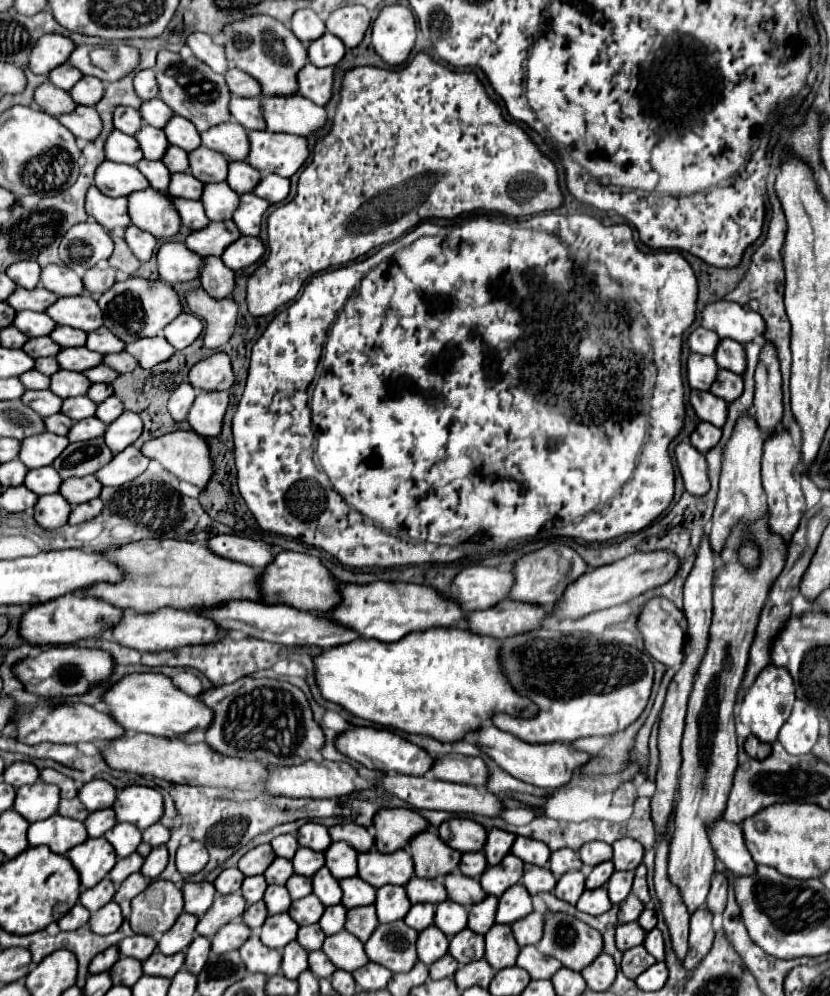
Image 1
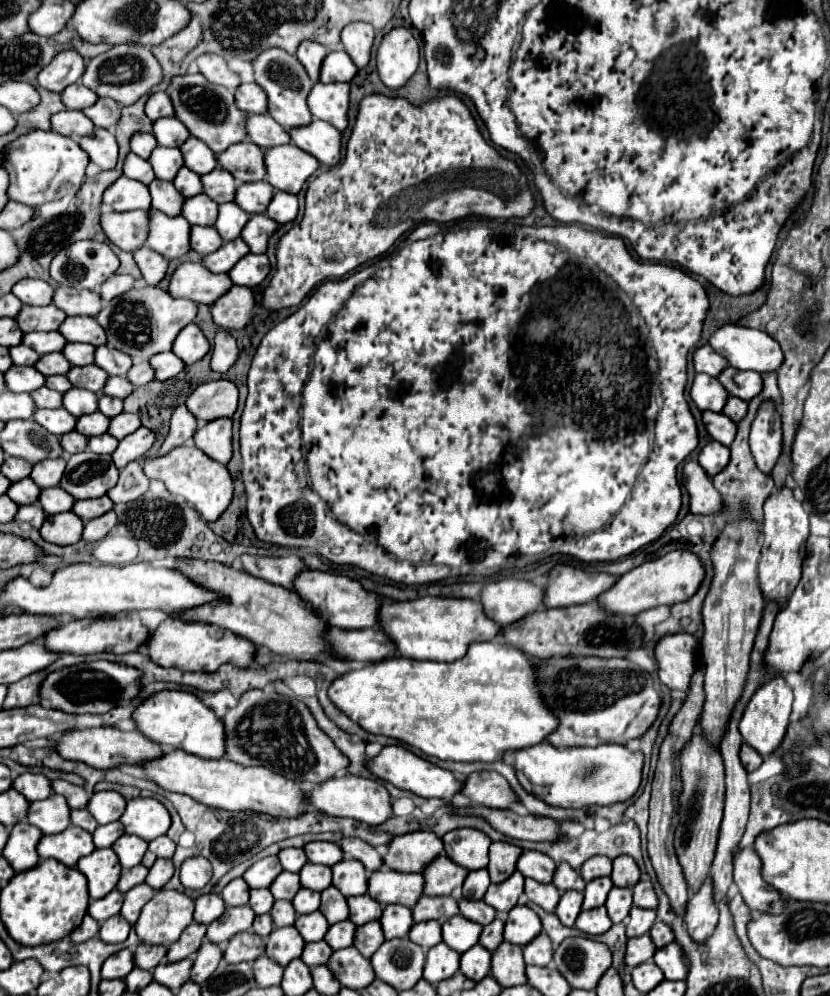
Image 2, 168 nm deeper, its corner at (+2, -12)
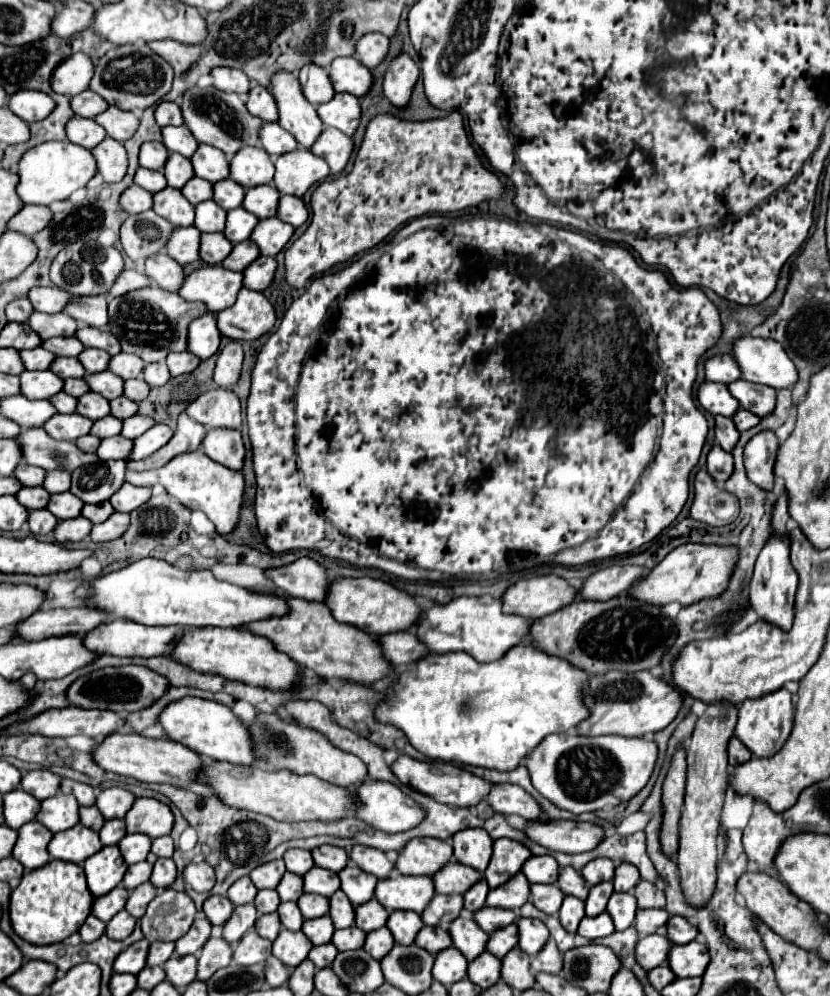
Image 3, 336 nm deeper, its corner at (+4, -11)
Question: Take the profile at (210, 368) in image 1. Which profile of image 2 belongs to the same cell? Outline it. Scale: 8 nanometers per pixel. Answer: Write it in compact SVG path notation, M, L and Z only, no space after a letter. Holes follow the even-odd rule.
M226 378L206 382L188 396L186 408L200 420L200 424L232 418L238 408L238 388Z

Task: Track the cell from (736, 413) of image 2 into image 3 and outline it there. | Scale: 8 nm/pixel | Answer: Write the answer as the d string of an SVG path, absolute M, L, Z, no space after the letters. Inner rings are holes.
M738 409L738 413L734 413L732 421L736 423L736 427L738 427L740 431L746 431L746 429L758 425L760 417L754 417L754 413L746 413L746 409Z

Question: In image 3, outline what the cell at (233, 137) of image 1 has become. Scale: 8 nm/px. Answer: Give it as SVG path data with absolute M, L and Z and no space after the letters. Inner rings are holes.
M262 147L240 149L230 161L230 179L242 187L256 187L270 183L274 177L274 163Z

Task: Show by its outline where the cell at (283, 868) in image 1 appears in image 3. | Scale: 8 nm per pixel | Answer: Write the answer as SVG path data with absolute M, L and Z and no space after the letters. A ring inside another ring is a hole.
M284 873L282 881L276 887L280 901L298 901L298 897L304 893L302 891L302 877L294 875L294 873Z

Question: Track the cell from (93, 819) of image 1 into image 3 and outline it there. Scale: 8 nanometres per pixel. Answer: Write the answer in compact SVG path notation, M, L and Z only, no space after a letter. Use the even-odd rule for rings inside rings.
M122 819L106 821L104 827L100 829L100 841L102 841L102 845L116 845L124 835L126 835L126 825L124 825Z

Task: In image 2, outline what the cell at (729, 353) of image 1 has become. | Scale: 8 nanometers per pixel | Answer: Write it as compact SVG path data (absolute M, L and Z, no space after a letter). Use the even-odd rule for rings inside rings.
M728 366L728 370L724 370L724 374L720 374L718 380L730 396L736 396L744 402L750 402L762 392L762 376L752 374L752 370L748 370L748 374L740 374L740 370L732 370L732 366Z

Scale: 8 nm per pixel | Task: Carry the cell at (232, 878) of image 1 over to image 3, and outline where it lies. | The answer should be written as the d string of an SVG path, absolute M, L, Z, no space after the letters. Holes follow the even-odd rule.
M242 877L228 889L228 899L232 901L232 905L244 905L244 903L252 903L256 893L258 889L250 881L250 877Z

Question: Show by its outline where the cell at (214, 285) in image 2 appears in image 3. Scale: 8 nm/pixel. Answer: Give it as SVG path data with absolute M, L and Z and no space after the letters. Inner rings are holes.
M220 265L194 269L182 283L180 295L186 301L202 301L208 311L218 313L236 301L242 289L242 273L228 271Z

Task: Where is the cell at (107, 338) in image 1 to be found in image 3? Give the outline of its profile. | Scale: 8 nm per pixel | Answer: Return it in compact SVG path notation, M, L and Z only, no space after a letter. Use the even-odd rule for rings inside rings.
M118 353L110 357L110 365L108 369L116 375L120 375L122 379L132 379L132 377L140 377L142 369L144 369L144 361L140 357L134 357L130 353Z

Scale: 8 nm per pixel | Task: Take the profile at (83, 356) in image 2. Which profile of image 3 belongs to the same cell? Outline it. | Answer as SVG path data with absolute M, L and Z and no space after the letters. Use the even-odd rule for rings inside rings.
M86 347L86 349L78 355L78 359L82 361L86 373L100 373L100 371L104 371L104 369L108 367L108 359L110 359L110 355L108 355L106 351Z

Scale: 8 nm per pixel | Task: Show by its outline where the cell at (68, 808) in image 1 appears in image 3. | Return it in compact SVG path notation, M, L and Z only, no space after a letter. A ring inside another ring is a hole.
M92 805L92 807L80 807L80 823L88 829L100 831L104 825L104 819L102 819L102 813L98 809L94 809L94 805Z

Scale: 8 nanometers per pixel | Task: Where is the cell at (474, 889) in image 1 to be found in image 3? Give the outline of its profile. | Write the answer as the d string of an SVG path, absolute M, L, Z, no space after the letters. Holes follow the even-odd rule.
M482 907L478 913L474 913L474 921L486 931L492 933L500 927L506 927L516 921L516 913L508 909L498 909L498 907Z

